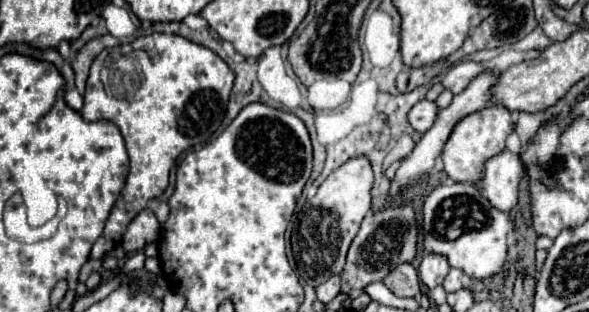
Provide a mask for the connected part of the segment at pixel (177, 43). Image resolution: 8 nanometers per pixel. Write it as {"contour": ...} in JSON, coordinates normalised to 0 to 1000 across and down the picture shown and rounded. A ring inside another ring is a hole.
{"contour":[[[258,106],[248,119],[234,119],[224,151],[244,151],[244,163],[258,151],[258,176],[251,176],[261,240],[255,298],[228,324],[183,311],[170,247],[160,247],[156,215],[143,298],[143,343],[136,356],[146,388],[190,388],[204,413],[221,503],[221,554],[214,593],[190,663],[173,760],[156,792],[153,830],[166,830],[180,804],[200,792],[217,715],[248,663],[248,644],[272,631],[285,599],[289,542],[295,535],[302,497],[357,446],[384,362],[387,311],[397,272],[397,234],[367,170],[306,112]]]}

